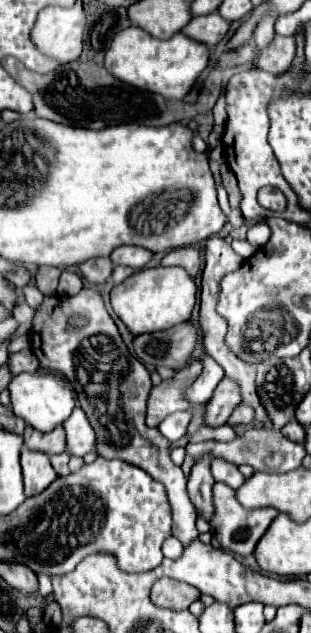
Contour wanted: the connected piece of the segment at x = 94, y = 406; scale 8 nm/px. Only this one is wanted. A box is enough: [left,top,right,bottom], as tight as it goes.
[32,289,198,545]

